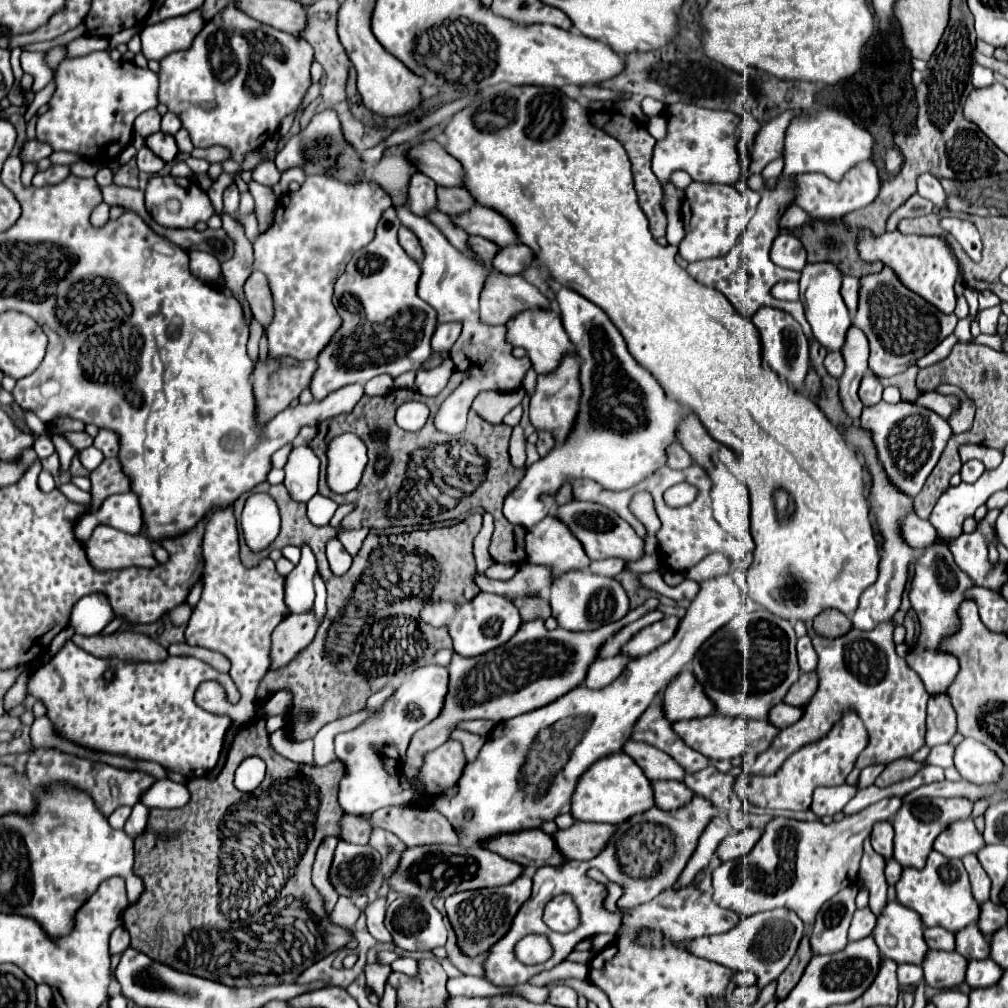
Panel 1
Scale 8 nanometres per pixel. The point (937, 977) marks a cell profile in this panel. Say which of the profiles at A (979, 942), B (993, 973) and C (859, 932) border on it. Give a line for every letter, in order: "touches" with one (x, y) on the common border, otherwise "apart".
A: touches (962, 955)
B: touches (965, 970)
C: apart

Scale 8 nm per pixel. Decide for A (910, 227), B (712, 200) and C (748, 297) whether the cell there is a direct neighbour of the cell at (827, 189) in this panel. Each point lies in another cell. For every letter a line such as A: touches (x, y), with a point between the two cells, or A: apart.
A: apart
B: apart
C: touches (795, 188)

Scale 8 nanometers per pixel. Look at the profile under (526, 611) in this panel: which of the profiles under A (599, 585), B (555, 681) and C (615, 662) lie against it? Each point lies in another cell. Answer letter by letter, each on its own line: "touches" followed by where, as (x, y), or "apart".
A: touches (549, 605)
B: touches (533, 619)
C: apart

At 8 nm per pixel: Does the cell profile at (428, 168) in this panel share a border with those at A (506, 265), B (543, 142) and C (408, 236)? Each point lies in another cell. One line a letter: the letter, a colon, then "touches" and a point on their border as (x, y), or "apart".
A: apart
B: touches (459, 161)
C: apart

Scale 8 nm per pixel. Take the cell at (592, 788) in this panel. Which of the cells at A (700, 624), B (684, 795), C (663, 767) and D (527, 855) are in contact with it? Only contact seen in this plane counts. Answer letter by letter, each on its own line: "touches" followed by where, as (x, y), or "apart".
A: touches (573, 792)
B: touches (653, 793)
C: touches (638, 764)
D: apart

